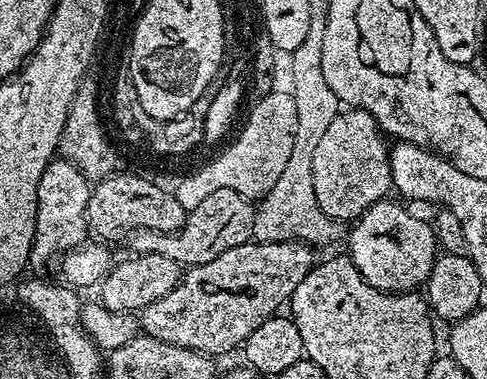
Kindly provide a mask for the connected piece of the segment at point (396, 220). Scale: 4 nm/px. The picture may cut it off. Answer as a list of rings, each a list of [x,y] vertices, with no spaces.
[[[391,201],[374,202],[359,215],[352,225],[356,226],[351,230],[349,257],[357,272],[373,288],[389,294],[415,292],[434,274],[441,247],[435,237],[435,227],[428,219],[426,222]]]

